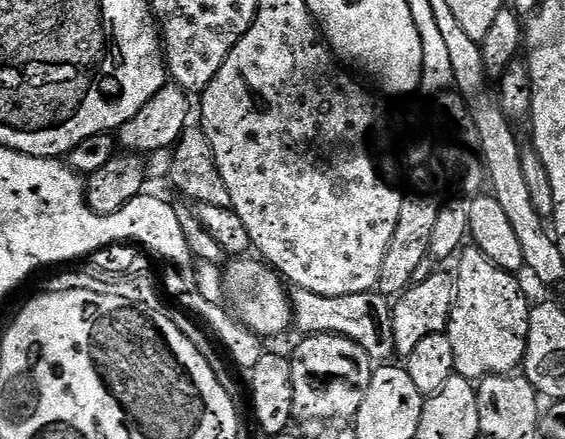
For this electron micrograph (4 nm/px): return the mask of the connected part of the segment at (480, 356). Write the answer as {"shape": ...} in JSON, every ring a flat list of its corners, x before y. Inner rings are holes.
{"shape":[[473,246,457,257,454,305,446,323,446,337,452,342,454,371,471,382,485,376,505,376,526,359,528,318,532,307,522,293,519,277,513,272,500,270]]}

